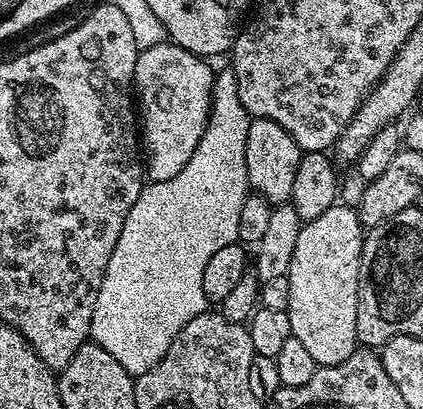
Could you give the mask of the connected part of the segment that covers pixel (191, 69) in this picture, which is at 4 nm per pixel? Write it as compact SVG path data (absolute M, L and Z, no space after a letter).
M174 43L150 45L137 59L134 92L141 110L141 145L145 150L145 173L151 181L173 179L189 159L193 159L197 143L211 113L211 95L216 74L204 58Z

